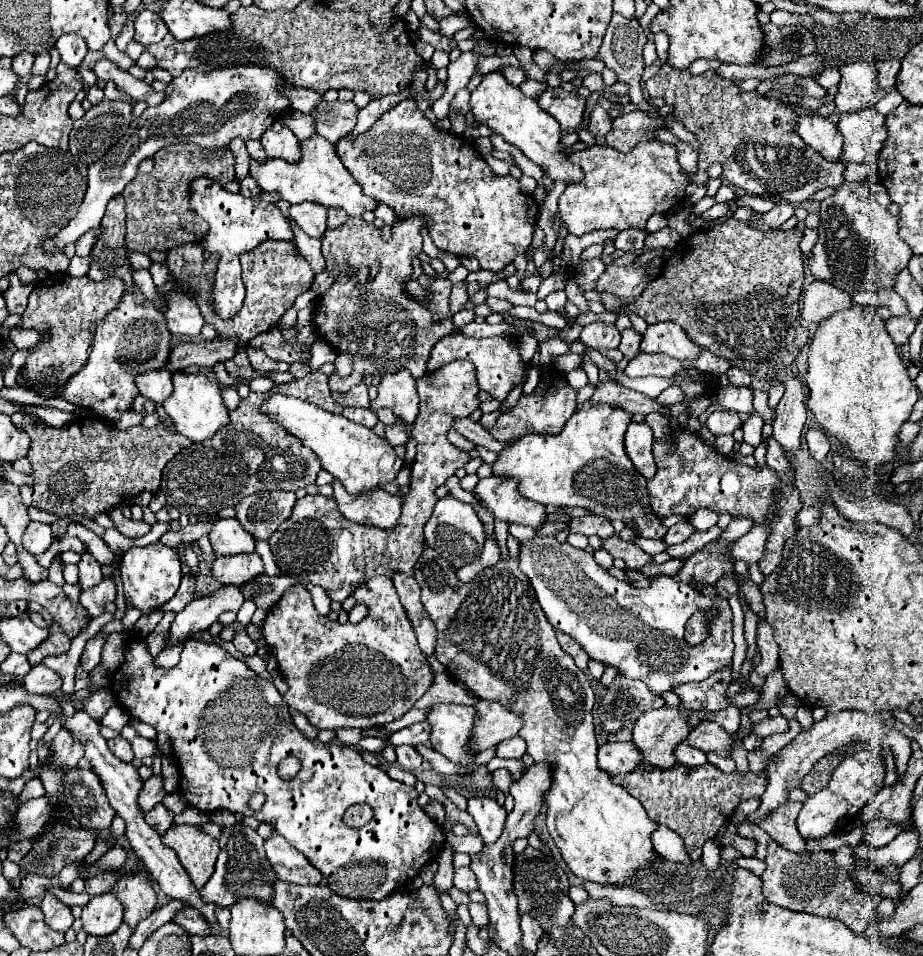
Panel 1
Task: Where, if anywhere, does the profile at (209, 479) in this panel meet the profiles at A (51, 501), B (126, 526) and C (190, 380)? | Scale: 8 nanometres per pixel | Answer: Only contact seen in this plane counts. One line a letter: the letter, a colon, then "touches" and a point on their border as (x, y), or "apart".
A: touches (169, 461)
B: apart
C: touches (216, 432)

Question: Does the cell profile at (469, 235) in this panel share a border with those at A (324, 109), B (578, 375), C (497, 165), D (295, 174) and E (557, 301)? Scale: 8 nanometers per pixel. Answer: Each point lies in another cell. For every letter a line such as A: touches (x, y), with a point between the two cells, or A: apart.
A: touches (342, 137)
B: apart
C: touches (492, 169)
D: touches (353, 177)
E: apart

